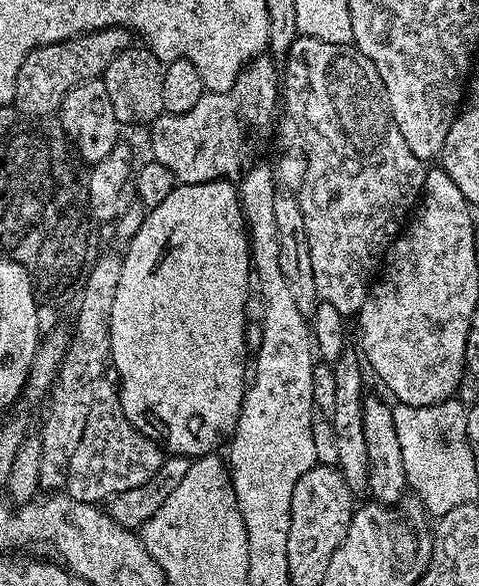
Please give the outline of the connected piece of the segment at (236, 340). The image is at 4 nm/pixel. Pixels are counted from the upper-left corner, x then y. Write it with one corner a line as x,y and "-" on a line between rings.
213,179
207,183
184,183
175,185
172,193
168,193
168,197
164,197
164,201
160,201
160,205
149,208
146,213
144,225
140,225
140,229
125,244
126,251
122,255
122,268
120,269
120,285
116,285
116,298
112,304
112,329
110,330
110,362
112,371
118,374
116,378
116,386
118,396
122,402
124,409
124,417
128,417
128,421
137,431
144,433
144,437
151,439
153,443
161,445
170,455
184,455
187,457
197,457
200,455
209,455
219,450
218,446
225,444
231,438
238,424
238,415
242,412
242,399
246,395
247,385
243,373
244,356
246,351
246,298
249,297
250,291
252,295
252,260
250,257
250,236
246,225
246,217
242,214
242,201
238,198
238,189
233,182
224,179

